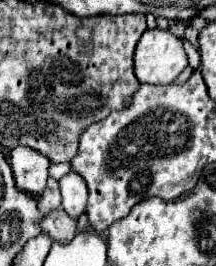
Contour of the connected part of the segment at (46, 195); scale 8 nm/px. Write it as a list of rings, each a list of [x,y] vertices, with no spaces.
[[[49,178],[49,180],[47,180],[47,188],[45,188],[45,192],[43,192],[41,198],[37,200],[37,208],[39,208],[39,212],[47,214],[49,210],[55,210],[55,208],[59,208],[59,206],[61,206],[59,184],[57,184],[57,180]]]

